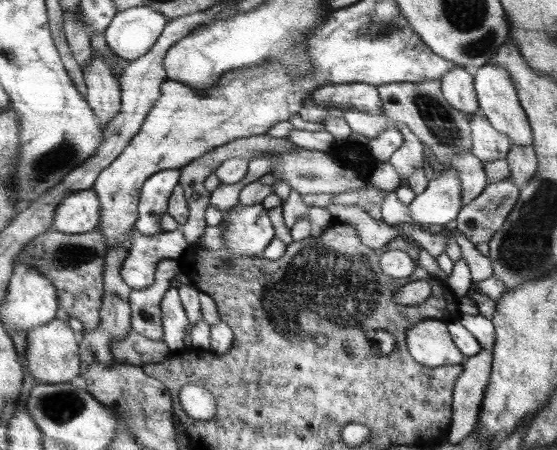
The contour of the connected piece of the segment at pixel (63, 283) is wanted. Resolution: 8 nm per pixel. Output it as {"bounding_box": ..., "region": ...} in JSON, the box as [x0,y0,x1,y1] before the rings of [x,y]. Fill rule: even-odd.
{"bounding_box":[17,228,106,332],"region":[[[52,228],[42,235],[32,238],[23,252],[18,254],[17,263],[29,263],[38,268],[43,276],[58,290],[59,308],[64,308],[69,316],[78,318],[84,332],[93,332],[101,326],[102,300],[105,292],[106,238],[95,228],[81,234],[67,234]]]}

